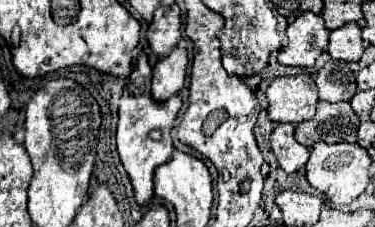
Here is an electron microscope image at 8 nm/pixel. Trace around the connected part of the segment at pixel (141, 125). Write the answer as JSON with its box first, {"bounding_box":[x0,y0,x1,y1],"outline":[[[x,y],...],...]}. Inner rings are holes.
{"bounding_box":[116,52,182,206],"outline":[[[142,52],[134,64],[130,78],[126,80],[126,86],[120,98],[118,128],[116,128],[116,150],[118,150],[118,156],[122,160],[126,174],[130,176],[134,198],[140,206],[146,206],[150,198],[154,196],[154,188],[152,188],[154,170],[160,164],[170,162],[172,158],[174,146],[172,146],[170,130],[174,126],[174,120],[180,108],[182,108],[180,96],[174,96],[166,102],[154,102],[154,98],[150,96],[150,64],[148,64],[146,54]]]}

